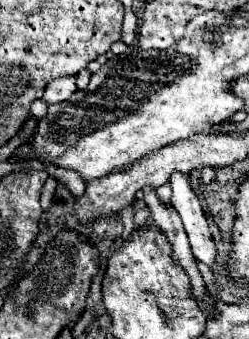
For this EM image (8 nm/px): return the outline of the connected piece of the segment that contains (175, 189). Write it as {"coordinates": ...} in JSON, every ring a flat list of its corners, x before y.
{"coordinates":[[174,172,170,178,172,186,172,206,184,222,184,230,190,240,190,248,198,262,204,262,210,270,216,270,216,242,210,234,206,212,190,186,190,176,184,172]]}

